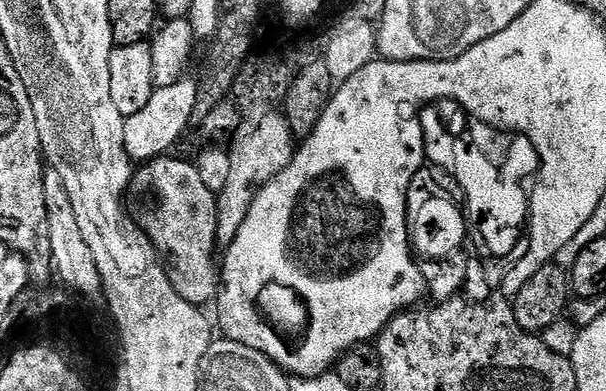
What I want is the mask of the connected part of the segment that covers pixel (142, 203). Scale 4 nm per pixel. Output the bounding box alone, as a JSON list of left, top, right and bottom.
[128,155,218,307]

